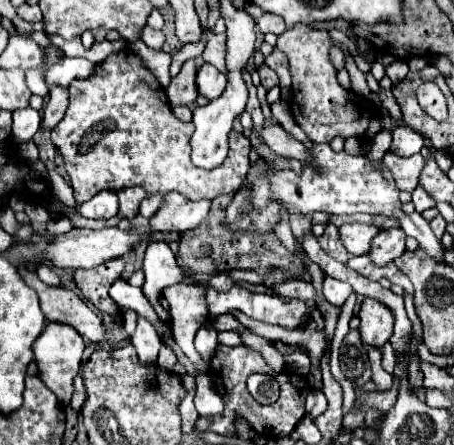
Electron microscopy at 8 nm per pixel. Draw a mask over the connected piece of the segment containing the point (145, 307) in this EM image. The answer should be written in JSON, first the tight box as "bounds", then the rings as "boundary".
{"bounds":[109,279,161,333],"boundary":[[[117,279],[117,281],[111,285],[109,295],[111,295],[111,299],[113,299],[117,305],[129,307],[129,309],[133,309],[135,313],[147,317],[147,319],[157,327],[157,331],[161,333],[161,323],[159,323],[159,319],[157,319],[157,313],[155,313],[155,309],[151,307],[151,303],[147,301],[147,297],[143,295],[143,291],[141,291],[139,287],[131,287],[125,279]]]}

